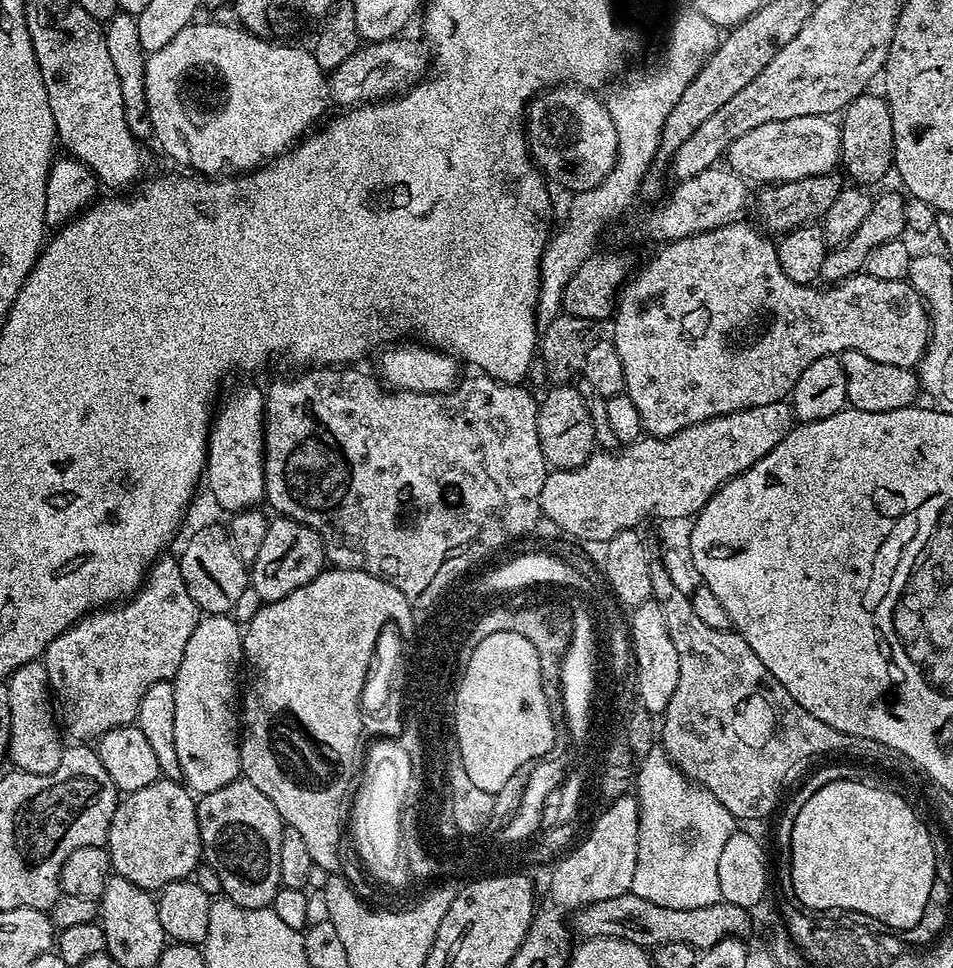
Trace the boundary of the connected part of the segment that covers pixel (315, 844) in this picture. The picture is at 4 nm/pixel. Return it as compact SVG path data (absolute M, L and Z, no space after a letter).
M329 567L318 573L313 580L306 582L294 594L286 594L286 598L273 600L260 606L260 609L252 616L248 628L243 629L244 637L244 659L246 661L246 672L252 677L248 680L248 689L242 692L242 735L240 737L240 771L243 779L254 782L270 802L278 810L278 814L284 819L287 827L298 830L302 843L306 845L306 851L310 853L313 864L322 867L329 874L336 874L340 869L340 835L346 832L346 802L354 788L354 781L358 776L358 757L361 755L360 748L360 716L362 709L360 695L363 684L370 675L373 667L373 656L375 654L375 643L378 642L379 632L390 622L395 625L401 633L407 634L414 628L412 612L407 605L407 599L390 582L382 582L382 578L374 578L365 572L359 572L353 568Z

